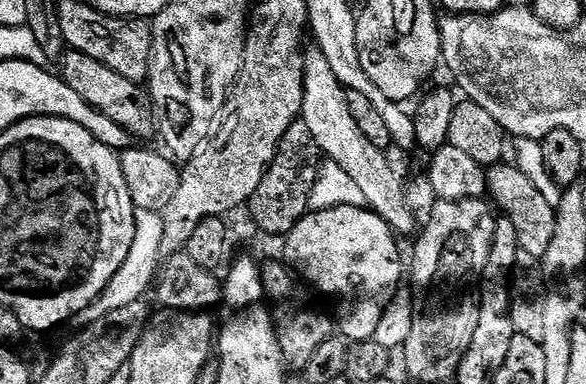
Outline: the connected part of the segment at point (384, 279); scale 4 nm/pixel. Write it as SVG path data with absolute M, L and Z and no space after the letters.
M337 206L304 215L303 220L286 235L284 243L287 244L283 247L282 258L294 268L301 279L307 279L319 292L334 301L340 334L350 342L363 342L374 338L381 314L402 284L401 275L403 273L404 276L405 267L404 264L403 267L401 265L401 255L395 240L397 237L394 231L371 209Z

